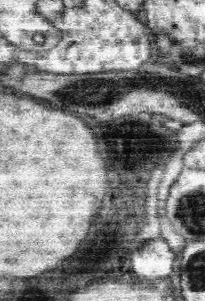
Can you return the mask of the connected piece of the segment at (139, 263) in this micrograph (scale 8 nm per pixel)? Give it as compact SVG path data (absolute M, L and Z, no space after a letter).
M160 235L160 237L148 240L141 249L134 251L130 259L134 276L145 285L154 285L150 282L160 280L164 276L170 278L176 255Z

